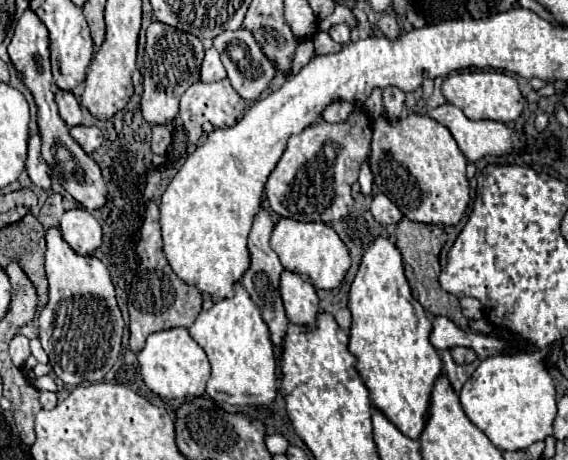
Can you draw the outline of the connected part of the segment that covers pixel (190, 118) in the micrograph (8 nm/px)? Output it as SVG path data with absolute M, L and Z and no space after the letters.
M221 79L215 83L195 83L191 85L183 95L181 95L181 105L179 105L179 115L183 119L183 127L189 135L191 143L197 143L201 137L201 125L209 121L213 127L231 127L239 121L243 115L247 103L239 93L231 87L229 79Z

